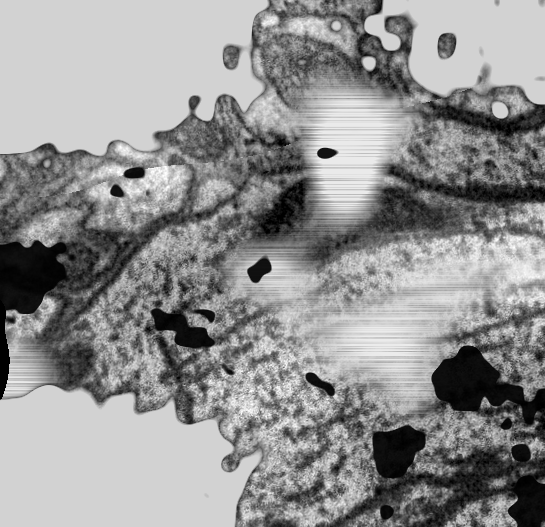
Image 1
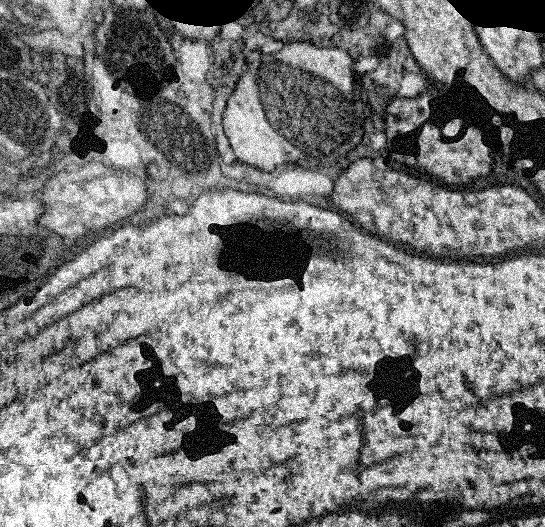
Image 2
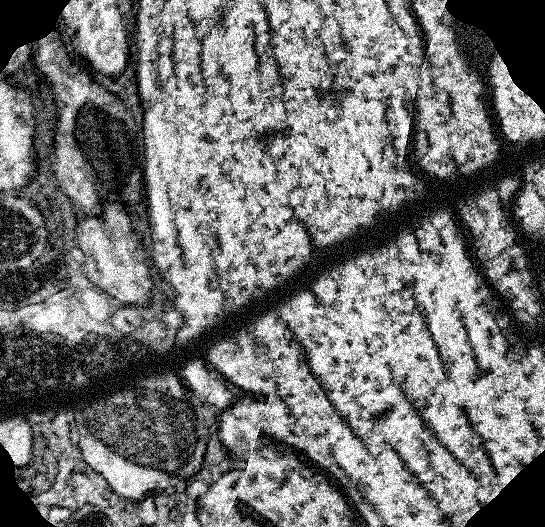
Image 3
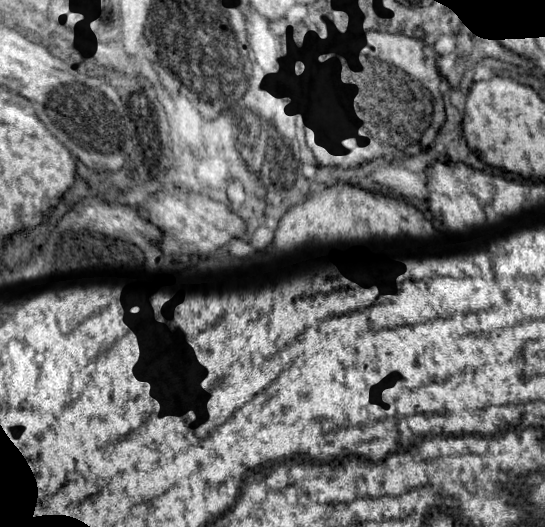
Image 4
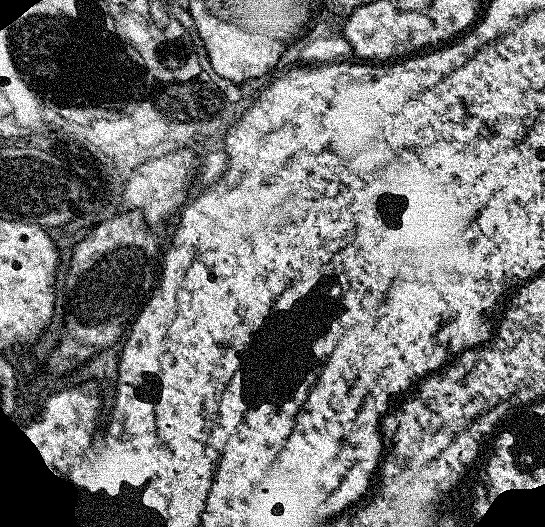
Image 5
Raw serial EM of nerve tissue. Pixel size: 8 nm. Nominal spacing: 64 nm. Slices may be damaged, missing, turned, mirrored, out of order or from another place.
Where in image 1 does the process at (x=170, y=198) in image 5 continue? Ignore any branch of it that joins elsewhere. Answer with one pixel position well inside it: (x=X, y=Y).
(x=130, y=198)

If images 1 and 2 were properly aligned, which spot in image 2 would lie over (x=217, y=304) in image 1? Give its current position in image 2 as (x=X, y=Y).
(x=144, y=321)

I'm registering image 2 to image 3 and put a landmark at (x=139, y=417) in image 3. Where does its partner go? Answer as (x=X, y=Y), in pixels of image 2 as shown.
(x=299, y=110)

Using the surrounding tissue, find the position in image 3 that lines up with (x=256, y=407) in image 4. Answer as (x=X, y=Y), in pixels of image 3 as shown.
(x=374, y=164)

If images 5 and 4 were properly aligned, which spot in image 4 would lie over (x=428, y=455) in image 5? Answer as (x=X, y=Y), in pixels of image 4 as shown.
(x=266, y=525)

